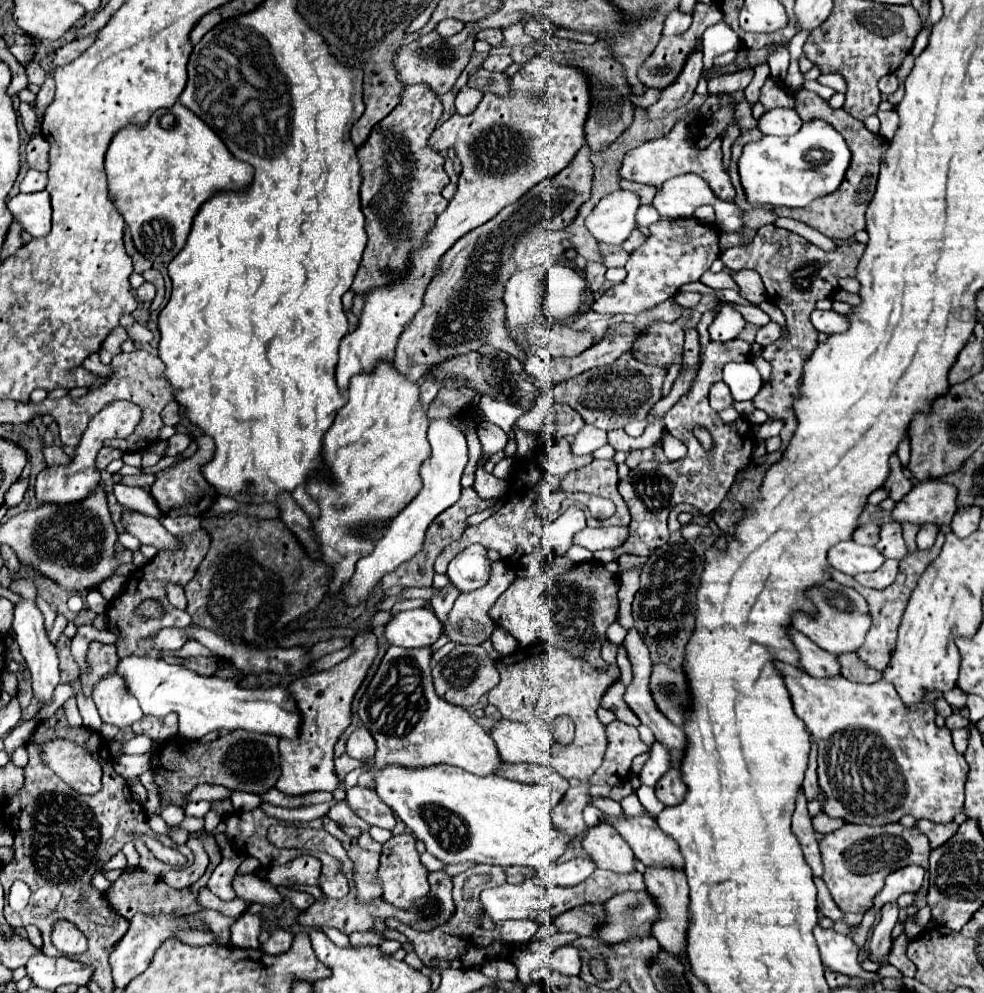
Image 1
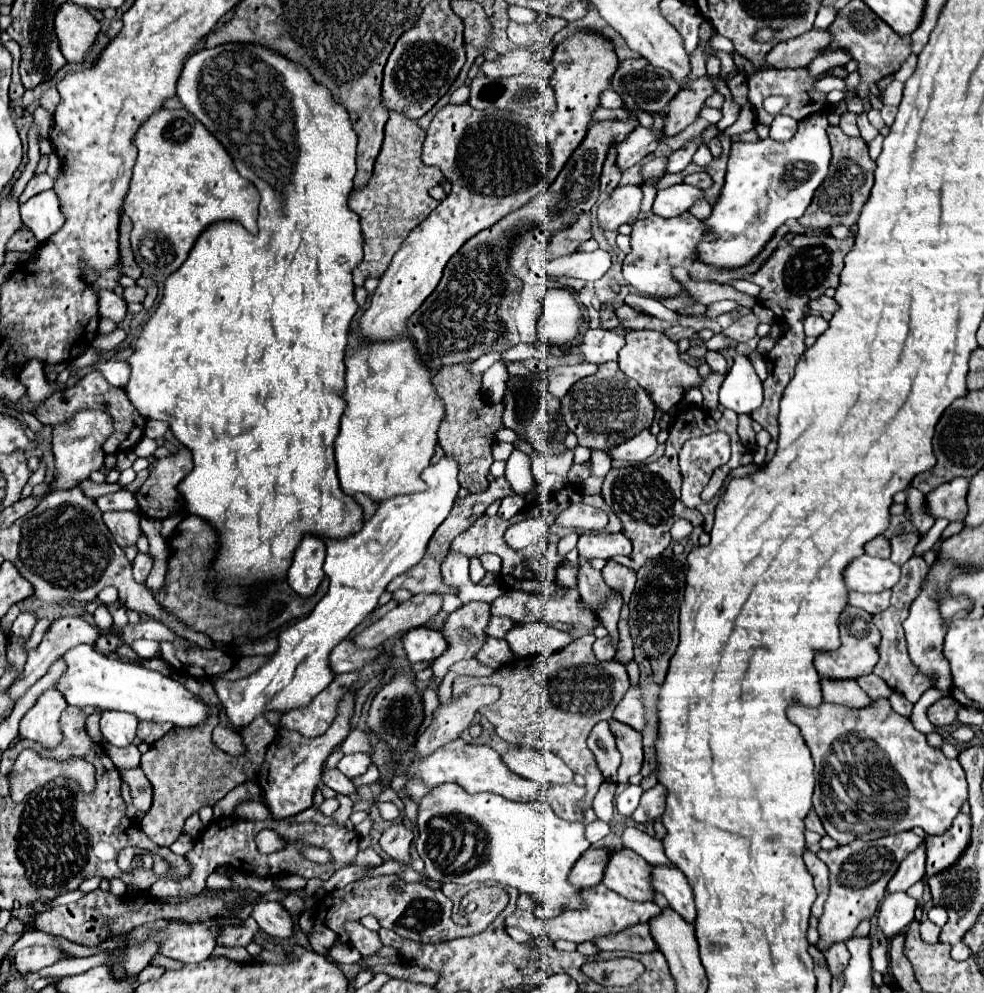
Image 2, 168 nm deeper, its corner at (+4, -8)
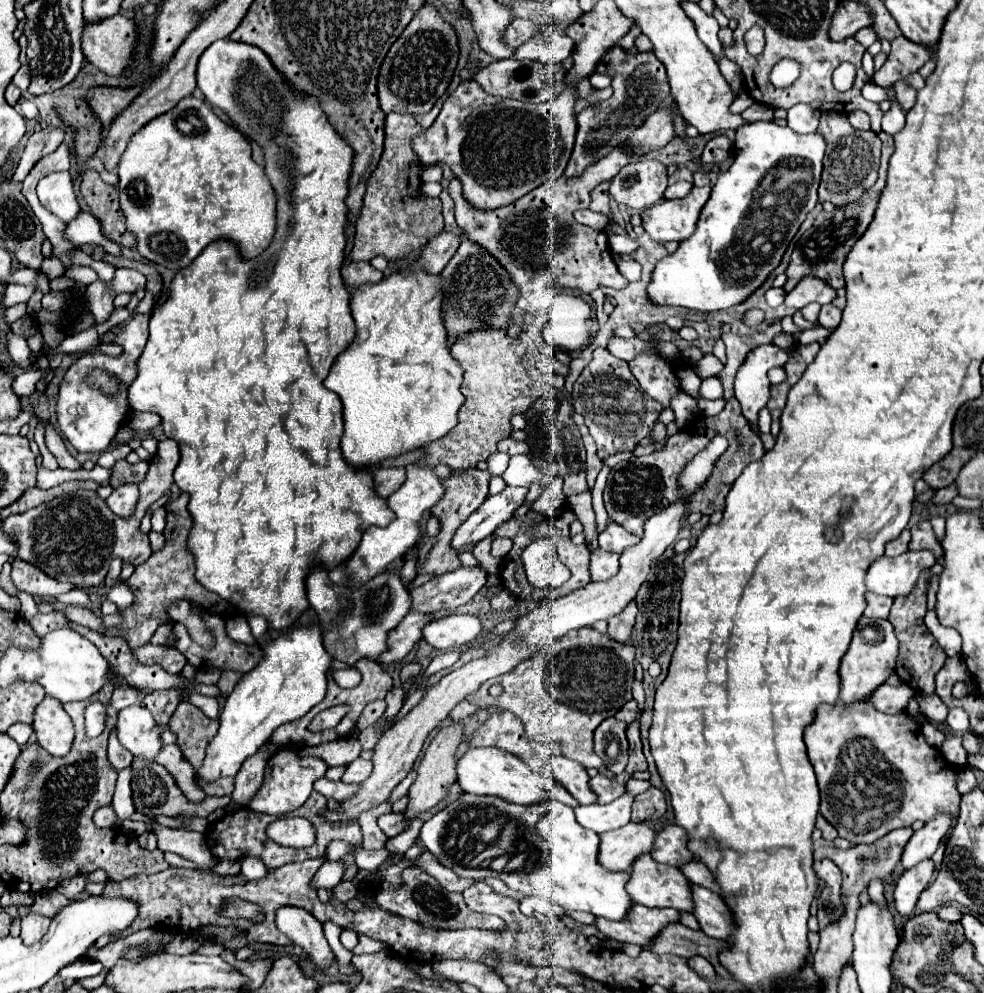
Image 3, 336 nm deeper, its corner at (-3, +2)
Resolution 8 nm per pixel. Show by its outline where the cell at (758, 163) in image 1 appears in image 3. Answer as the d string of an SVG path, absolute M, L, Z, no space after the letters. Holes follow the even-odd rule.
M752 122L736 130L734 148L738 148L738 152L736 152L732 166L724 174L718 176L712 188L712 194L700 212L700 220L696 228L698 232L692 234L688 240L680 242L680 248L674 254L662 258L656 264L652 282L648 286L648 296L656 304L686 306L686 308L694 308L702 312L724 310L734 304L740 304L780 264L782 254L786 252L796 230L804 222L806 214L816 206L822 158L826 152L826 140L822 134L818 132L794 134L788 126L778 126L774 122ZM764 194L772 194L774 198L772 218L758 224L758 206Z

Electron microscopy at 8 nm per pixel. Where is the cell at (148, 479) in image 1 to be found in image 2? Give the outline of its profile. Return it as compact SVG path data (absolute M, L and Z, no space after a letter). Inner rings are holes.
M91 480L79 482L77 486L79 486L79 488L85 492L85 496L89 496L89 498L99 498L99 496L105 496L105 494L111 494L111 492L123 488L123 486L119 486L119 484L95 484L95 482L91 482Z

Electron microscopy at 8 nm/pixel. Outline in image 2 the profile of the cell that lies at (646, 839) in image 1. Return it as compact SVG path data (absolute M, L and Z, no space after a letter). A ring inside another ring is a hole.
M653 866L653 886L657 892L661 892L667 898L669 906L677 914L685 916L685 920L689 924L695 922L697 910L695 910L695 902L693 902L693 890L679 868Z

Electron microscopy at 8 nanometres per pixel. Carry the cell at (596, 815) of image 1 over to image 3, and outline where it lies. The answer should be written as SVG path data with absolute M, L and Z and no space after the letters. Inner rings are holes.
M624 790L620 798L616 798L610 804L590 804L590 806L578 806L576 808L576 820L588 830L594 830L596 834L620 828L630 822L630 808L634 804L634 796L630 790Z

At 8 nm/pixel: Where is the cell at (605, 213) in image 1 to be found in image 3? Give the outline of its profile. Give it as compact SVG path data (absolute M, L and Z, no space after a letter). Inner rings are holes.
M642 158L624 166L612 180L610 196L626 208L650 208L656 204L668 186L664 164Z

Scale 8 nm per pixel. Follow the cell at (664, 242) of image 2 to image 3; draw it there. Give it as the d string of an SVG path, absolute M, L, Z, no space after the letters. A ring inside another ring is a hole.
M710 186L692 188L688 198L666 200L642 212L642 228L658 244L668 240L686 240L696 232L698 216L710 198Z

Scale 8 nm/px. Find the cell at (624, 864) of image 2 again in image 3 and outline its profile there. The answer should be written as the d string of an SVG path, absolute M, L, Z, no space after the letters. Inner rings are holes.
M642 854L632 864L626 892L634 902L644 906L668 906L692 912L692 904L688 904L688 884L688 878L676 866L660 864L652 860L650 854Z

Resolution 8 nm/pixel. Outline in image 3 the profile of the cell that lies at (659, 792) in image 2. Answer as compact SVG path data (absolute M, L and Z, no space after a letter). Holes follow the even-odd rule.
M650 786L646 792L636 796L632 806L632 822L656 822L666 812L666 796L660 788Z

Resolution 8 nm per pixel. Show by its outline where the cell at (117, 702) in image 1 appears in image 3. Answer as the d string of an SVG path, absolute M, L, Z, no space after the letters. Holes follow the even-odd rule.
M140 704L128 706L118 712L116 734L124 748L128 748L132 754L142 754L148 760L152 760L162 748L162 728L156 726L152 714Z

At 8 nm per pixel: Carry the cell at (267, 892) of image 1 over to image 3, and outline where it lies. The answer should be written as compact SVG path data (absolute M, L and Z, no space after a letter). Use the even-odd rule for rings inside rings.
M282 906L276 910L276 926L294 944L302 946L314 964L320 968L332 964L334 954L324 938L322 924L310 912L296 906Z

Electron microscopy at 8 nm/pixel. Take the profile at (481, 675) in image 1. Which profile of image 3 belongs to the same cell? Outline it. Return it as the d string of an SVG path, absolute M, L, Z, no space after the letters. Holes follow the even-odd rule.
M450 720L446 726L438 728L436 734L430 738L428 748L424 750L424 756L416 768L418 776L414 780L414 784L408 790L408 808L404 812L404 816L408 818L408 822L412 822L418 814L432 810L434 806L438 806L446 794L450 792L450 786L456 782L456 772L454 772L454 764L456 764L456 748L462 742L464 736L464 722L460 720Z

